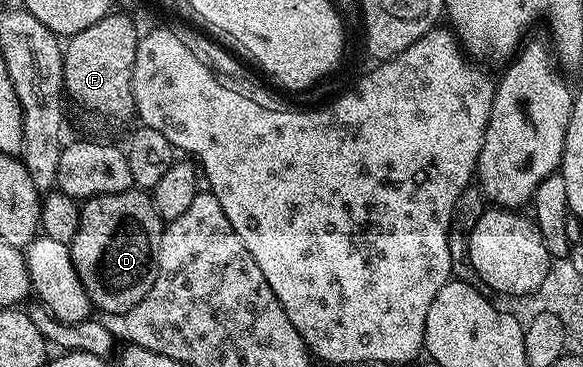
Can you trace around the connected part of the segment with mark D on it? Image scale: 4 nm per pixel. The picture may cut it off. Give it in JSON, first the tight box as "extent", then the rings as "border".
{"extent":[71,189,165,315],"border":[[[127,189],[121,193],[89,197],[80,205],[80,222],[78,231],[71,243],[74,271],[78,271],[78,279],[82,279],[82,287],[86,287],[86,295],[92,300],[93,310],[104,313],[123,315],[130,312],[154,287],[156,282],[156,260],[158,247],[162,243],[165,222],[156,214],[156,204],[145,190]]]}

